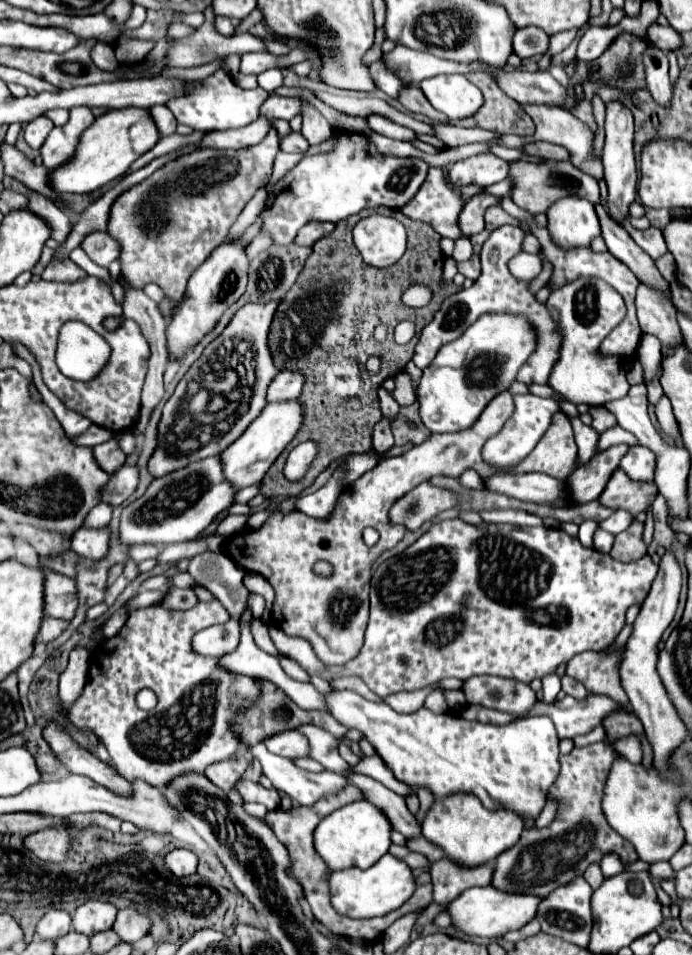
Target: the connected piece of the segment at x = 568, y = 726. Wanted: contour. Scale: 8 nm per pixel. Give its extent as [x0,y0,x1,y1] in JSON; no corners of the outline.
[524,695,618,739]

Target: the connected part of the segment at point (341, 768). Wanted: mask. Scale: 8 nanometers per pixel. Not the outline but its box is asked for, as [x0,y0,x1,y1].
[296,725,350,775]

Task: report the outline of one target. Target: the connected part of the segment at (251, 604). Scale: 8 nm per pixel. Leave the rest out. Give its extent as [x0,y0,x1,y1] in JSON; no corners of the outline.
[247,592,266,618]

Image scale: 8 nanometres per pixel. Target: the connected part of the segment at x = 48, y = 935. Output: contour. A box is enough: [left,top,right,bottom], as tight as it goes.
[36,911,72,939]

